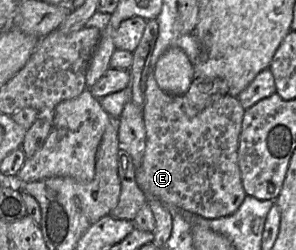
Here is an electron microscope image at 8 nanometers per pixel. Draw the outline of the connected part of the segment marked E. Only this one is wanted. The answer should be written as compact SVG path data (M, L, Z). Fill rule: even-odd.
M154 71L149 72L146 81L145 102L142 107L143 120L146 129L146 146L142 161L140 165L136 167L136 182L147 197L147 201L159 200L165 206L175 206L182 212L188 212L205 219L218 219L221 217L230 216L237 211L247 195L243 188L238 164L239 139L242 130L242 121L245 109L242 107L237 97L226 94L214 100L209 106L207 106L196 116L189 117L184 111L183 100L184 97L182 95L171 95L160 89L156 82Z

